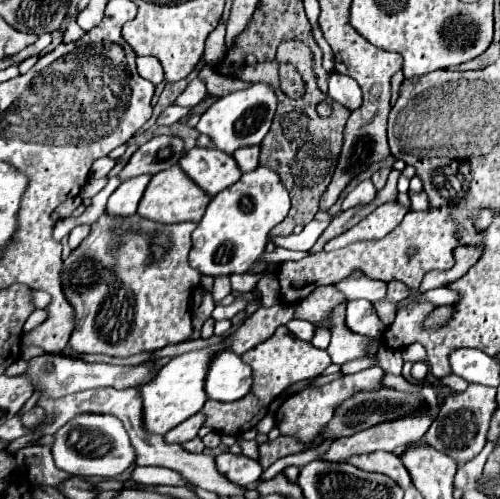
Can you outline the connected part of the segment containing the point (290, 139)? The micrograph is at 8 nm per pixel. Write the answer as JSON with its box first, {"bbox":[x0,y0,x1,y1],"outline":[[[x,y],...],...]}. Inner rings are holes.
{"bbox":[235,39,351,235],"outline":[[[299,39],[283,41],[283,45],[279,45],[279,49],[277,49],[277,59],[275,61],[261,61],[261,63],[255,63],[255,65],[245,63],[241,69],[235,71],[235,77],[241,79],[241,81],[269,81],[269,85],[273,85],[273,89],[277,93],[279,107],[277,107],[273,125],[271,125],[265,141],[261,143],[259,165],[265,165],[265,167],[279,173],[281,183],[289,191],[291,203],[293,203],[285,221],[281,221],[271,231],[271,235],[291,235],[297,225],[307,225],[309,221],[313,221],[315,213],[319,211],[321,195],[325,193],[327,185],[331,183],[331,177],[333,177],[335,167],[337,167],[337,157],[339,157],[341,145],[343,145],[343,127],[345,127],[351,111],[319,91],[317,75],[313,71],[313,53]],[[279,63],[293,63],[299,69],[299,73],[305,81],[305,87],[307,87],[307,91],[301,99],[289,99],[281,91],[279,73],[277,73]],[[319,101],[325,101],[333,107],[331,117],[323,119],[323,117],[317,115],[315,107],[317,107]]]}

